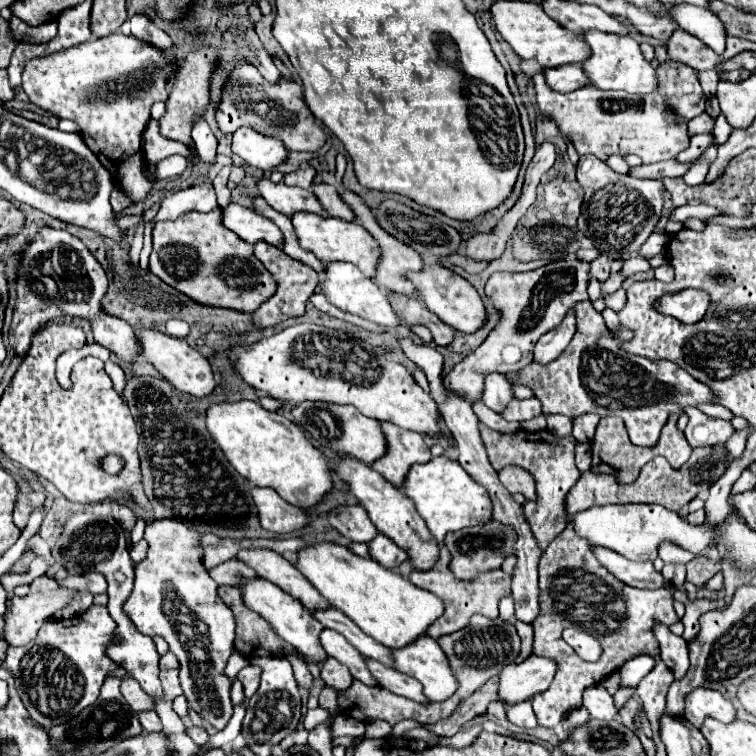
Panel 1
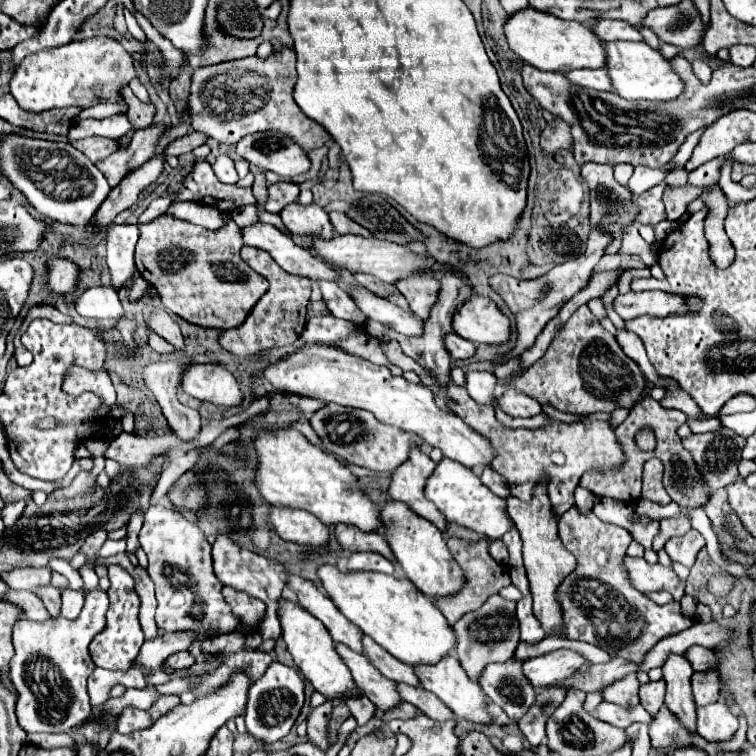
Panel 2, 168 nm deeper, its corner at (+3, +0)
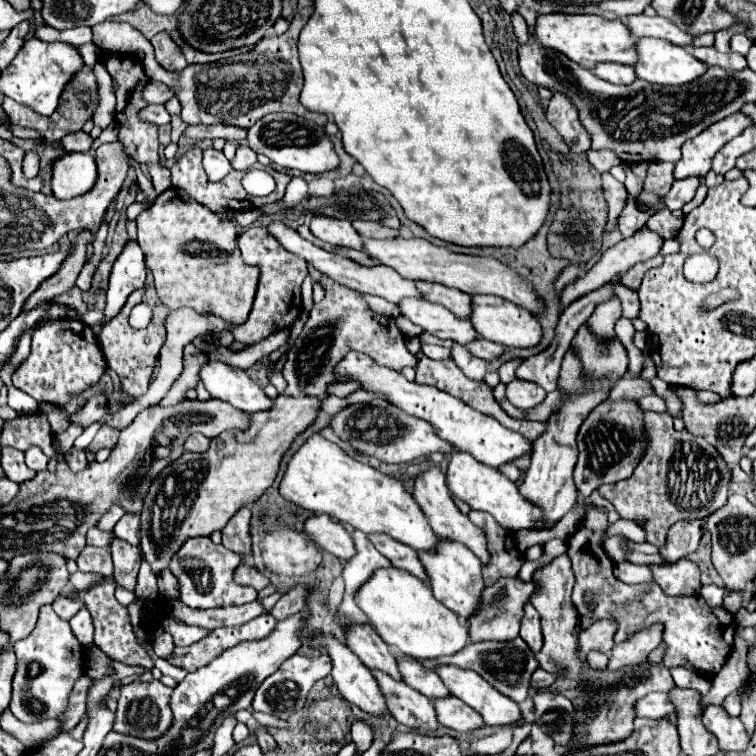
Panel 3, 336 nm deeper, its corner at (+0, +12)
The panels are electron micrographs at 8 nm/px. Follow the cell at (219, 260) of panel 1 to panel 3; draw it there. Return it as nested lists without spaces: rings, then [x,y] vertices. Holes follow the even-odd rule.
[[[168,188],[152,206],[140,212],[138,244],[154,276],[158,298],[170,308],[192,308],[200,314],[212,310],[228,324],[244,324],[252,308],[260,270],[242,262],[234,222],[220,220],[180,188]]]

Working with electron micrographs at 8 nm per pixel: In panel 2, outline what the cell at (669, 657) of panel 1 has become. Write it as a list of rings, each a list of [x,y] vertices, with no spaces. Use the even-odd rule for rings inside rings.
[[[669,654],[661,670],[663,670],[663,680],[667,682],[665,704],[685,724],[685,728],[695,732],[695,710],[697,708],[691,696],[689,678],[693,674],[693,668],[689,660],[683,654]]]

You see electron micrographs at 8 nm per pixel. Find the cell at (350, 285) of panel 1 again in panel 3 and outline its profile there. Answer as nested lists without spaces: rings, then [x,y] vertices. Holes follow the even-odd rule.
[[[408,298],[400,302],[400,308],[402,308],[402,316],[410,318],[414,324],[422,326],[422,330],[438,338],[444,340],[448,338],[462,346],[478,338],[478,332],[472,328],[470,320],[462,320],[454,316],[440,304],[432,304],[420,298],[412,298],[412,300]]]

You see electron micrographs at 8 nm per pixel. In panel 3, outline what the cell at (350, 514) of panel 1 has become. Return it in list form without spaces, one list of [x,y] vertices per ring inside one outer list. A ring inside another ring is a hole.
[[[370,534],[368,538],[376,546],[376,550],[380,550],[380,554],[384,554],[392,562],[394,568],[406,570],[412,576],[420,578],[422,582],[428,582],[428,574],[420,562],[416,550],[408,548],[406,544],[398,544],[396,540],[392,540],[390,536],[384,536],[384,534]]]

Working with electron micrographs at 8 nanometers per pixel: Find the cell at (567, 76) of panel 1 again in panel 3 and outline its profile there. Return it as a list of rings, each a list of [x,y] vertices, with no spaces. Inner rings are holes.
[[[604,62],[604,64],[596,64],[592,68],[592,72],[598,78],[604,78],[612,84],[632,84],[636,80],[636,72],[632,66],[624,66],[624,64],[612,64],[612,62]]]

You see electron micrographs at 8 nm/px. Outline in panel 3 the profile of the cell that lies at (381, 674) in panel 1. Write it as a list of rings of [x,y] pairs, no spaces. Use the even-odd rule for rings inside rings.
[[[456,696],[434,700],[434,704],[436,704],[438,722],[446,728],[452,728],[456,732],[472,732],[484,726],[482,716],[462,700],[458,700]]]

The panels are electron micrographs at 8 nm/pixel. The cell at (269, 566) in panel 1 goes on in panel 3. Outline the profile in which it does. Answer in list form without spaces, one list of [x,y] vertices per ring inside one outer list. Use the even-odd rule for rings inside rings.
[[[356,626],[346,632],[348,636],[346,646],[370,668],[370,670],[380,670],[394,680],[402,680],[396,658],[390,654],[388,644],[370,628],[370,626]]]

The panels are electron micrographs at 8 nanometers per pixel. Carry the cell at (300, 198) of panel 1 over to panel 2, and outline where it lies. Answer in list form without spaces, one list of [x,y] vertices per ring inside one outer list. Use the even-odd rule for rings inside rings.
[[[291,202],[279,212],[283,224],[293,232],[293,234],[305,234],[305,236],[333,236],[333,226],[329,222],[327,212],[319,204],[299,204]]]

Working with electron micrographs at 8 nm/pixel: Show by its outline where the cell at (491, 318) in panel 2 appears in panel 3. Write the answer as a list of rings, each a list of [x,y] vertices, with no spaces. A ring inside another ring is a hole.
[[[474,296],[472,298],[472,318],[470,320],[472,320],[476,332],[482,338],[486,338],[490,342],[510,346],[510,348],[534,348],[542,340],[542,326],[538,322],[538,318],[532,316],[528,310],[518,308],[516,304],[512,304],[504,298]]]

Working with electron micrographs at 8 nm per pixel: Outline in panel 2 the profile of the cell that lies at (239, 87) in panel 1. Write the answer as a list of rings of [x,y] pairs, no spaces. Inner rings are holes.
[[[291,48],[271,54],[267,60],[251,56],[197,68],[189,94],[193,130],[211,136],[219,144],[237,144],[237,140],[247,134],[275,130],[289,136],[305,152],[321,148],[329,140],[329,134],[321,124],[309,120],[295,104],[295,80],[295,52]],[[253,80],[257,80],[257,96],[253,96]]]

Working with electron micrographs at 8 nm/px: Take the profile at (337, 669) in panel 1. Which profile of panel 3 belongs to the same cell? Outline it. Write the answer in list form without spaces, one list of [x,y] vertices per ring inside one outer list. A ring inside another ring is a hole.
[[[356,722],[352,726],[352,742],[356,744],[356,754],[366,752],[366,734],[372,734],[364,722]]]

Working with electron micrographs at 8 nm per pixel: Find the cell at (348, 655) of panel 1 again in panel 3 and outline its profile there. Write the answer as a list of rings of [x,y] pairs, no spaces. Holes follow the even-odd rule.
[[[372,670],[372,674],[378,680],[382,694],[386,696],[390,714],[400,724],[406,724],[410,728],[420,728],[420,730],[436,730],[440,726],[430,698],[422,696],[420,692],[410,688],[406,682],[398,682],[390,678],[384,672]]]

